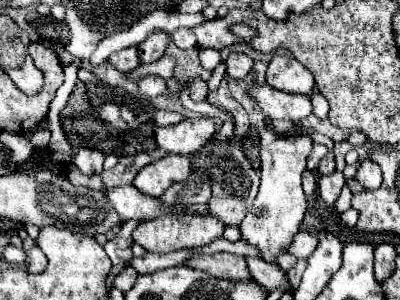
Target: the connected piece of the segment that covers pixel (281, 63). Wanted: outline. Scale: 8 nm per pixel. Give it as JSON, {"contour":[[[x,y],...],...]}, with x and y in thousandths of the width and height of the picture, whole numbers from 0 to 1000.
{"contour":[[[685,183],[680,203],[670,210],[665,277],[715,310],[775,317],[785,297],[780,243],[735,190],[700,190],[700,183]]]}

